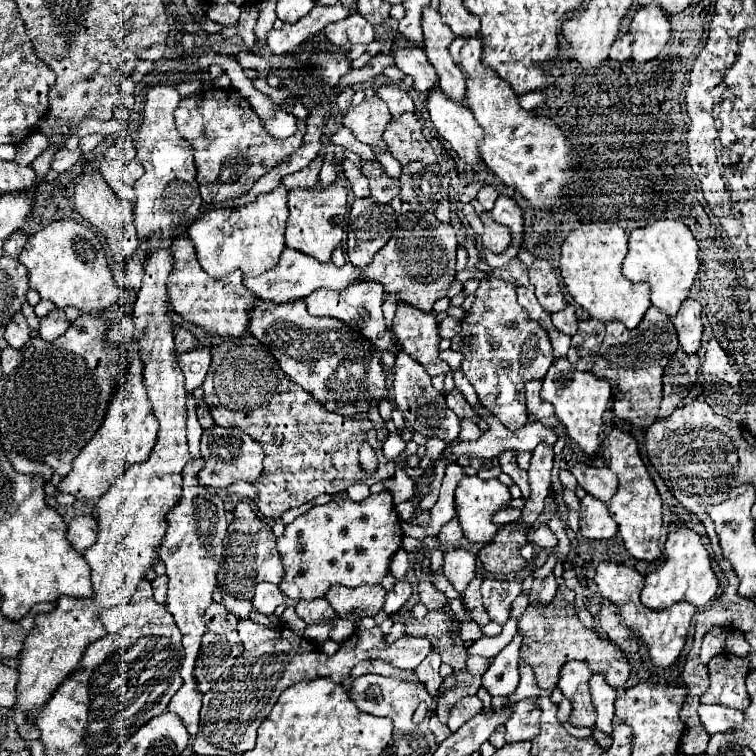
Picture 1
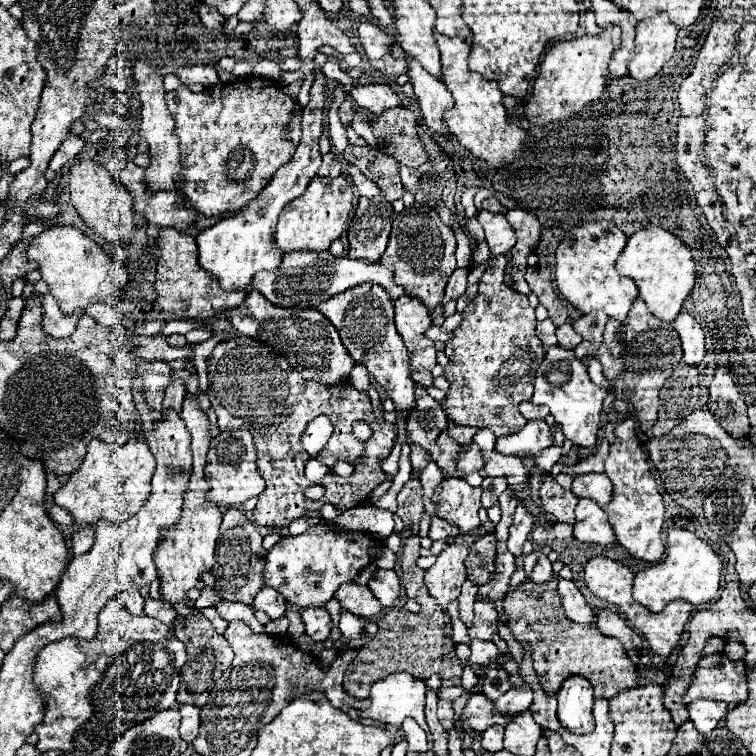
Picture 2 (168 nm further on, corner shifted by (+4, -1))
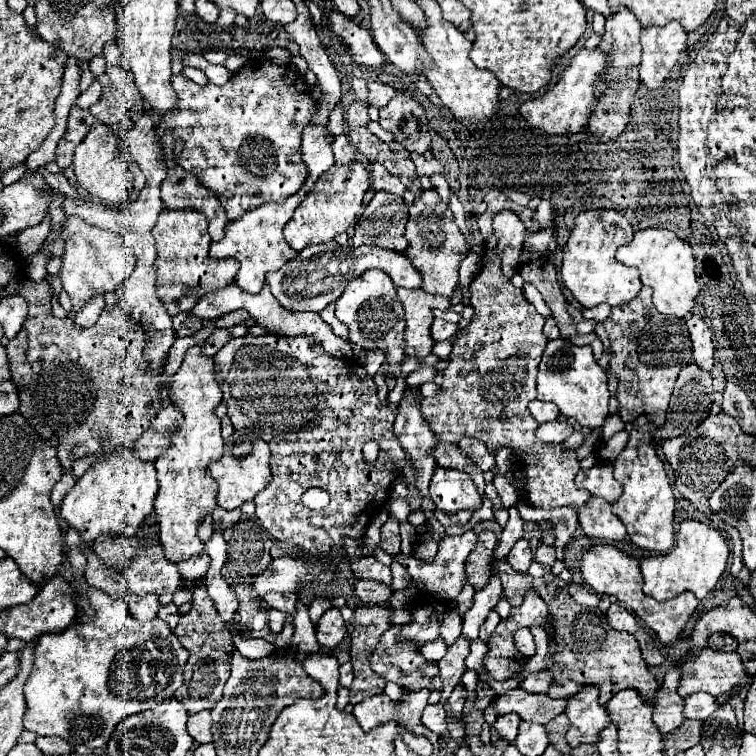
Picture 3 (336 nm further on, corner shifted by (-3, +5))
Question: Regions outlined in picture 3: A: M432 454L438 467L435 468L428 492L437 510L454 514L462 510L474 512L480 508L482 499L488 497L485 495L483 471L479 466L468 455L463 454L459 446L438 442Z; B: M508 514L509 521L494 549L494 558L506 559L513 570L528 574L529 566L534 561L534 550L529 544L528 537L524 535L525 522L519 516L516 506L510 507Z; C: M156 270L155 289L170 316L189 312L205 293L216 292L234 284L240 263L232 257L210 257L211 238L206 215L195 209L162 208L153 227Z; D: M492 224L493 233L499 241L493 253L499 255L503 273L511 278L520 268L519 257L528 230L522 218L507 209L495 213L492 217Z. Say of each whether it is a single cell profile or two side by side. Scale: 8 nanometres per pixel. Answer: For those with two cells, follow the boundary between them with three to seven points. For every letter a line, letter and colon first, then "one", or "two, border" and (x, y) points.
A: two, border (438, 467), (442, 466), (465, 472), (475, 485), (481, 500)
B: two, border (524, 537), (508, 551), (506, 558)
C: one
D: one

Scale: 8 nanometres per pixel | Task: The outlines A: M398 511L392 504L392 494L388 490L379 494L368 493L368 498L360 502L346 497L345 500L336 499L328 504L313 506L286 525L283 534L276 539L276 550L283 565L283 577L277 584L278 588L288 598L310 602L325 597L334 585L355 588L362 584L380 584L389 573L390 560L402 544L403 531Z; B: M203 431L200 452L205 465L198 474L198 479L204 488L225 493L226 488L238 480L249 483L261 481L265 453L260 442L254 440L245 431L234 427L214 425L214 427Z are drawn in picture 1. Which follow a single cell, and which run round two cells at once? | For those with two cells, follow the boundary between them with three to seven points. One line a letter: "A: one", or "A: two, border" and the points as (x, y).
A: one
B: one

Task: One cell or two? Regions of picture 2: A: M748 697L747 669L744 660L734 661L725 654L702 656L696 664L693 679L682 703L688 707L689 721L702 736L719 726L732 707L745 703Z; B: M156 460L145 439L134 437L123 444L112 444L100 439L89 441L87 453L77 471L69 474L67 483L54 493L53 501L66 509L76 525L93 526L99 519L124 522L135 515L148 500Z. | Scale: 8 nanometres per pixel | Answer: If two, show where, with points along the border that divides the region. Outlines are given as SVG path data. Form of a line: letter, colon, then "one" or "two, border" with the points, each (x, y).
A: two, border (686, 705), (699, 698), (707, 698), (725, 701), (732, 706)
B: one

